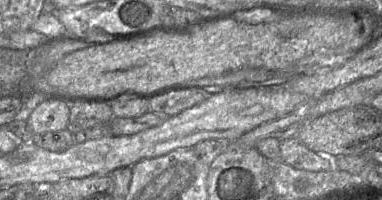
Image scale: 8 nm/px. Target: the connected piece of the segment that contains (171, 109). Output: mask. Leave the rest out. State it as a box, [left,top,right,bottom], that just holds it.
[149,87,212,116]

